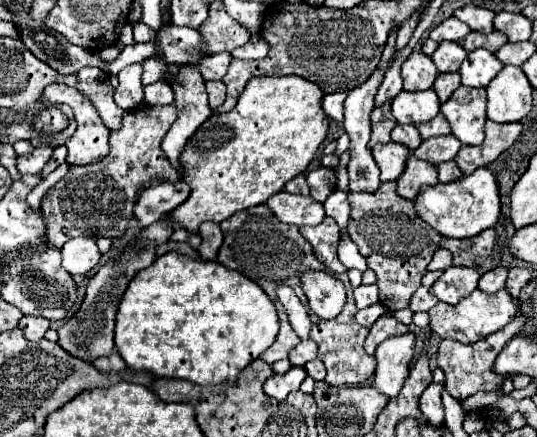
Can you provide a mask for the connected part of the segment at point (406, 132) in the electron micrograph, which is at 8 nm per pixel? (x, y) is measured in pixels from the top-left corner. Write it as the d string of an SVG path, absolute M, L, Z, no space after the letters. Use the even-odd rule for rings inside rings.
M403 124L395 126L395 130L391 132L391 138L393 138L393 142L407 146L411 152L423 142L419 136L419 130L415 126L403 126Z

